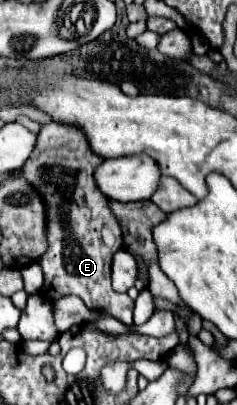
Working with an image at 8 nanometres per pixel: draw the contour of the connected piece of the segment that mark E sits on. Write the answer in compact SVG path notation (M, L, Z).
M50 122L42 126L38 144L22 168L20 176L42 192L48 212L48 252L40 258L44 270L42 294L52 302L64 296L78 296L88 308L100 308L116 320L132 324L132 298L114 292L110 284L110 264L114 252L122 248L122 232L108 208L108 198L94 180L94 170L100 162L104 160L92 154L88 138L76 126Z

